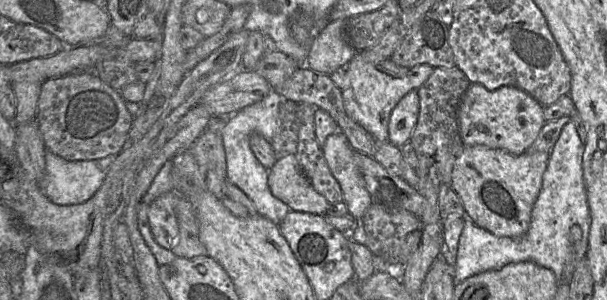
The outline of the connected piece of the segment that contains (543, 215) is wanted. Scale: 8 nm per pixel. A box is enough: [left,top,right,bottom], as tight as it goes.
[453,120,591,283]

